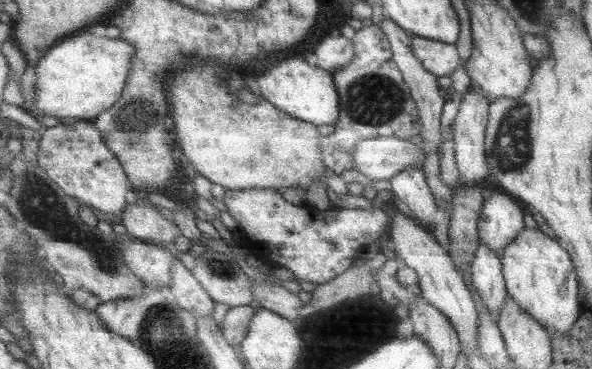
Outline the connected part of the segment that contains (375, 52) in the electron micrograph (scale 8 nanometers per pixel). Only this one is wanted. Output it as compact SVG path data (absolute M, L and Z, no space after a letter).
M382 25L363 27L354 37L356 59L351 66L333 70L341 94L341 121L335 133L324 137L323 156L326 165L337 175L355 170L355 153L360 142L383 136L411 140L423 135L423 118L413 96L413 89L396 61L392 42Z

